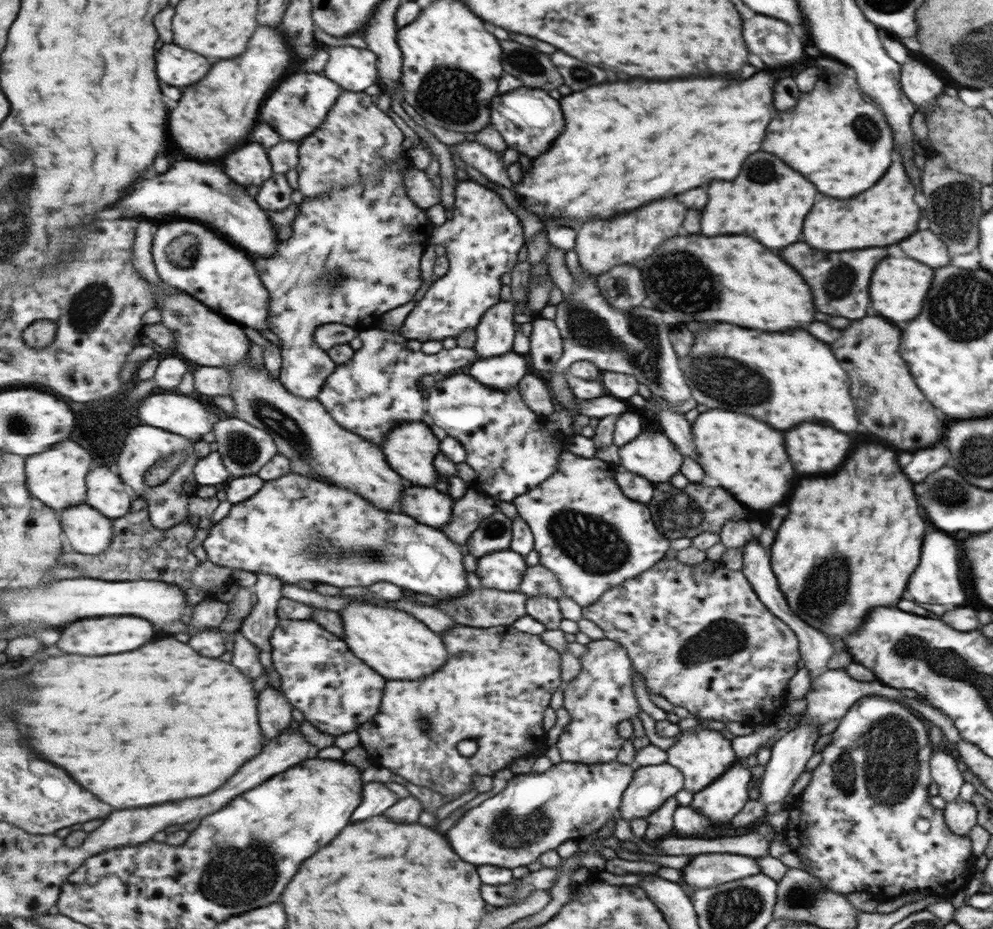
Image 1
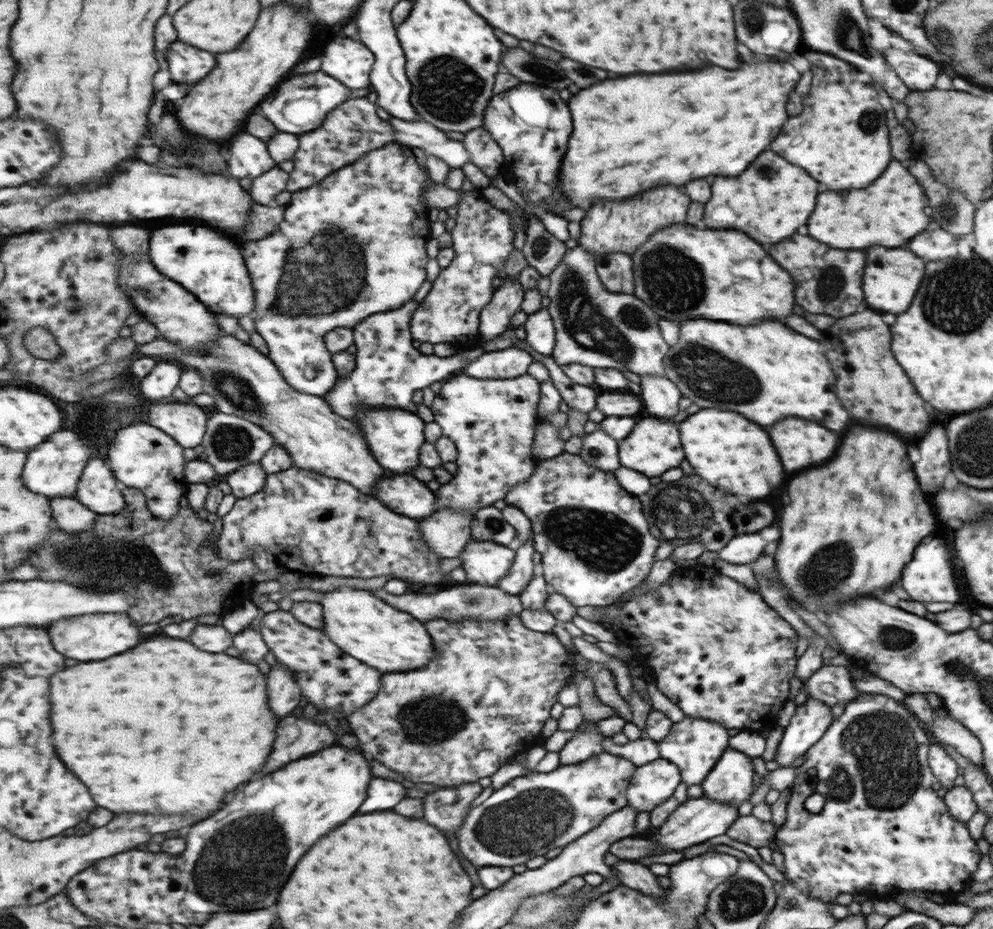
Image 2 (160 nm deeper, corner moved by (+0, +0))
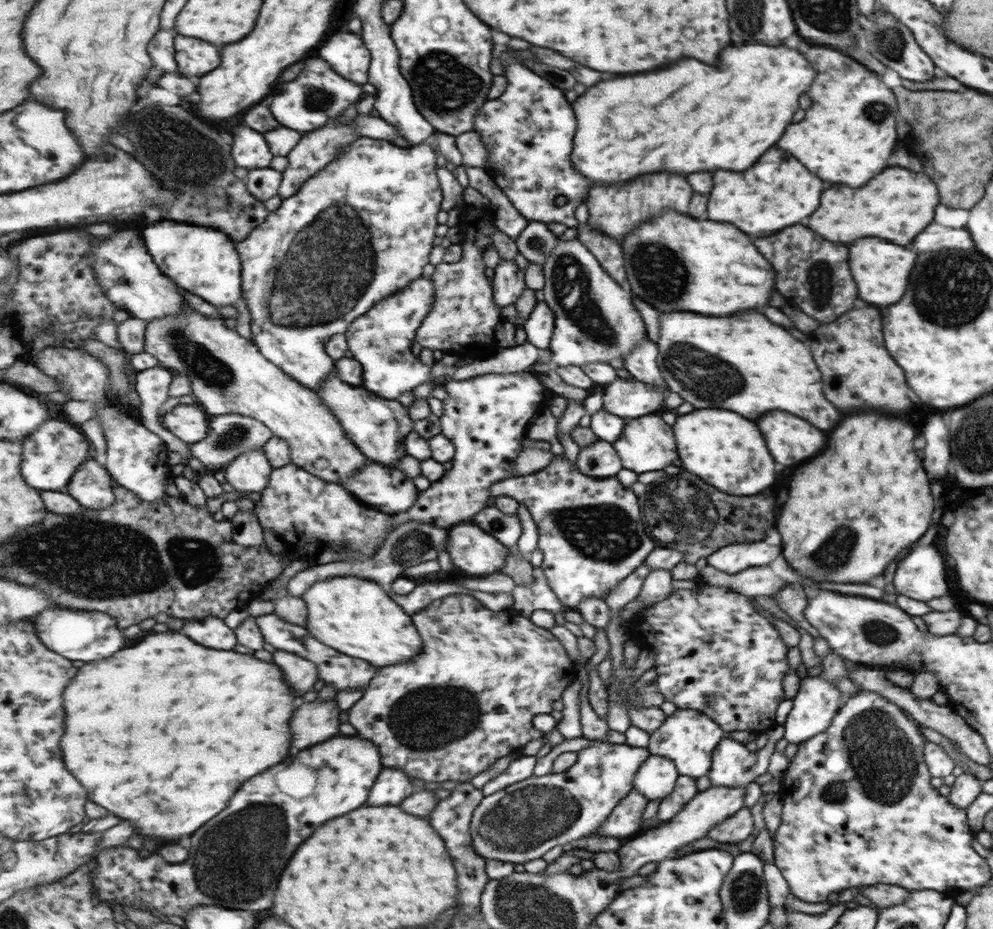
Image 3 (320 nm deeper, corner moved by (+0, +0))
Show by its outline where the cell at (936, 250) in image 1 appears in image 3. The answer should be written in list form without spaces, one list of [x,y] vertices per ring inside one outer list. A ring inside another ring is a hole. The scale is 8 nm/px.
[[[933,224],[933,226],[929,226],[929,230],[917,234],[917,242],[913,242],[913,246],[917,252],[941,250],[941,248],[969,250],[969,248],[973,248],[973,241],[965,228],[952,229]]]

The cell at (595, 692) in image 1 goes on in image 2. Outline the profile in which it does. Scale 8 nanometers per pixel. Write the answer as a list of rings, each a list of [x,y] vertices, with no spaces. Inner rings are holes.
[[[585,720],[579,730],[580,732],[578,732],[573,739],[569,740],[560,750],[560,763],[562,765],[573,765],[585,762],[586,760],[589,760],[589,757],[595,757],[596,754],[604,751],[600,742],[605,736],[603,736],[600,731],[596,729],[596,723],[587,723]]]

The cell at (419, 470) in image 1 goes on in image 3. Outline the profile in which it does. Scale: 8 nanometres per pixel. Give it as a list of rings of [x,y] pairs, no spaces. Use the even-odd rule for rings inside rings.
[[[336,372],[332,375],[318,390],[325,406],[332,410],[339,422],[345,426],[344,431],[349,434],[349,438],[357,442],[361,452],[371,458],[371,462],[383,462],[383,464],[395,464],[396,466],[397,461],[407,455],[405,438],[414,431],[416,423],[411,420],[408,407],[398,400],[386,399],[361,386],[357,388],[343,382]]]

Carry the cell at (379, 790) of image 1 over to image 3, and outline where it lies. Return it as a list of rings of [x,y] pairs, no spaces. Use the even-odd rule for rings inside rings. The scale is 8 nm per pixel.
[[[385,768],[381,772],[381,778],[377,780],[377,786],[373,788],[369,804],[371,806],[387,806],[387,804],[399,806],[413,792],[415,792],[413,784],[411,784],[409,776],[403,770]]]

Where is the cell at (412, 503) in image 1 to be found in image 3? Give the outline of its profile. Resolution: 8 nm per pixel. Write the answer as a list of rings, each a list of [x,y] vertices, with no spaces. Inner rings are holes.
[[[369,464],[363,472],[353,474],[343,482],[351,494],[355,494],[363,503],[373,508],[381,508],[387,514],[405,512],[417,502],[420,490],[415,488],[413,480],[395,466]]]

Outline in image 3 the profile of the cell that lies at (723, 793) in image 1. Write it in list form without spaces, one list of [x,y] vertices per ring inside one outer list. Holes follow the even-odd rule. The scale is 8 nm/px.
[[[723,737],[713,748],[711,756],[709,772],[706,775],[713,786],[740,787],[756,778],[753,766],[745,766],[745,762],[751,762],[751,754],[738,741]]]

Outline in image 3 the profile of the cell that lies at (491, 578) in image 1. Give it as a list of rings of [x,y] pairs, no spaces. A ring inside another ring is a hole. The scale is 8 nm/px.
[[[473,520],[454,524],[449,531],[448,554],[463,573],[483,577],[499,573],[510,548]]]

